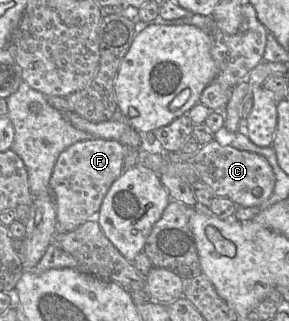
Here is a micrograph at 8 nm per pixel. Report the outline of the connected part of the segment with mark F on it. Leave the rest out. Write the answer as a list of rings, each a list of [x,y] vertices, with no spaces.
[[[94,137],[70,145],[58,156],[50,179],[56,207],[56,233],[64,233],[95,218],[113,182],[123,173],[127,146],[116,140]]]

